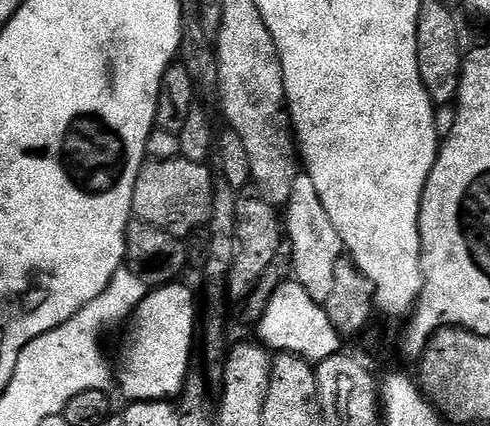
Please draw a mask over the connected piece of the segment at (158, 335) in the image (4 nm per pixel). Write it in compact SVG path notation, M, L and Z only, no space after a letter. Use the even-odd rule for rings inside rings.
M171 283L168 285L160 285L151 288L146 294L138 308L132 314L132 322L134 321L134 342L126 349L126 362L122 365L122 393L127 398L127 402L133 403L136 401L170 401L177 398L179 394L185 390L186 379L191 376L192 369L190 369L190 356L194 353L194 293L188 286L183 283Z

